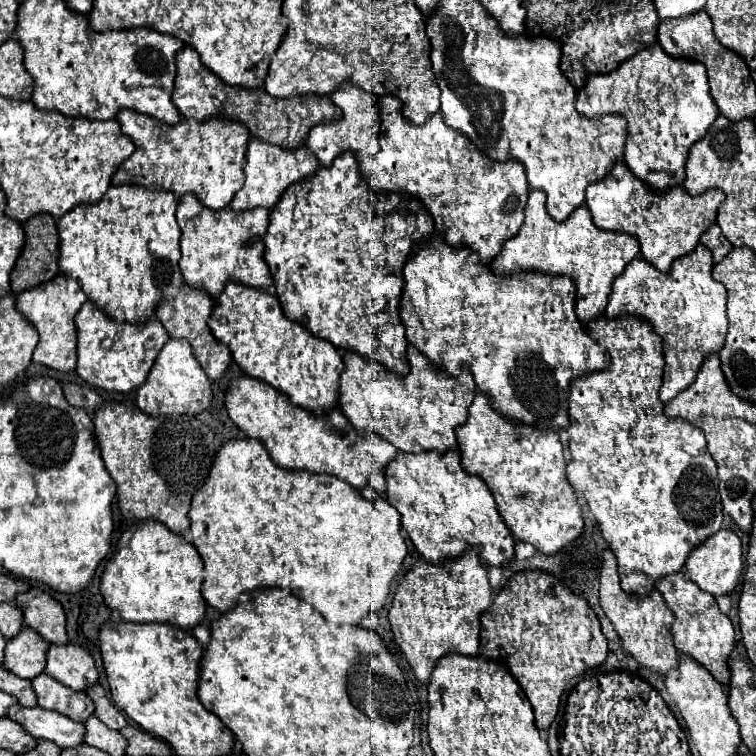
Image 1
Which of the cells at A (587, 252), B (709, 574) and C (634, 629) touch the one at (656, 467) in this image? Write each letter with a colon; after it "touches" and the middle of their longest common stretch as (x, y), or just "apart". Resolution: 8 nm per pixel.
A: touches (594, 320)
B: touches (697, 546)
C: touches (620, 580)

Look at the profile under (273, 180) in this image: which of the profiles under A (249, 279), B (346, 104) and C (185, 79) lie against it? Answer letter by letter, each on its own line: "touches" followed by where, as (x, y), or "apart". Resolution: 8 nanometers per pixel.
A: touches (249, 209)
B: touches (313, 154)
C: touches (276, 144)

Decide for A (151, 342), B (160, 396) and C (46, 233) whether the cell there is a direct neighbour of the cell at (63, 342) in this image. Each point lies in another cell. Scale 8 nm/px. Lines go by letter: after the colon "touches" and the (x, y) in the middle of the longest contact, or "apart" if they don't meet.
A: touches (76, 334)
B: apart
C: touches (37, 285)

